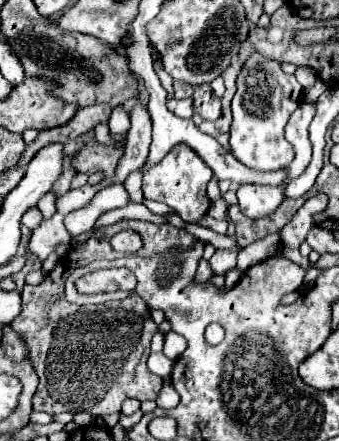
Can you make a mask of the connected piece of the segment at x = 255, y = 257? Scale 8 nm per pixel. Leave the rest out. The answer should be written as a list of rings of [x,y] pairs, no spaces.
[[[273,233],[267,235],[265,239],[259,239],[257,243],[251,243],[249,247],[241,249],[239,251],[239,257],[237,257],[237,267],[241,271],[247,271],[249,267],[265,261],[269,257],[269,249],[275,247],[279,243],[279,234]]]

